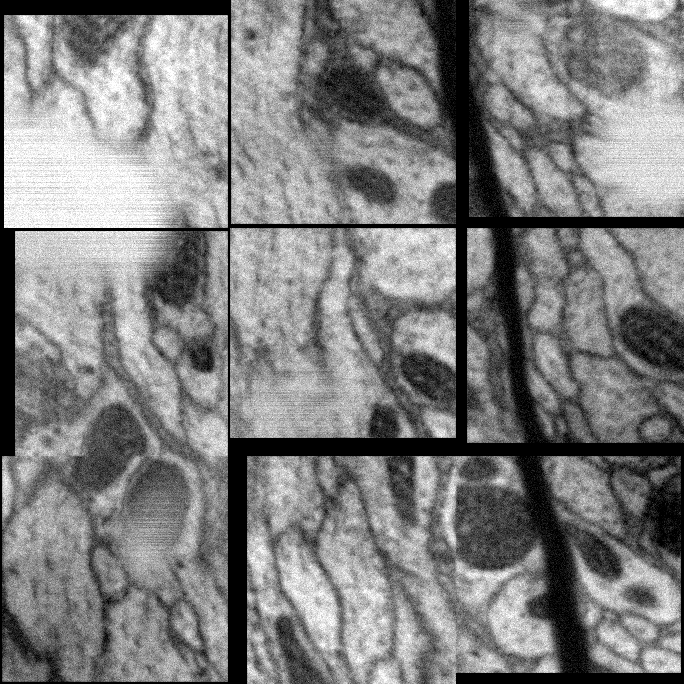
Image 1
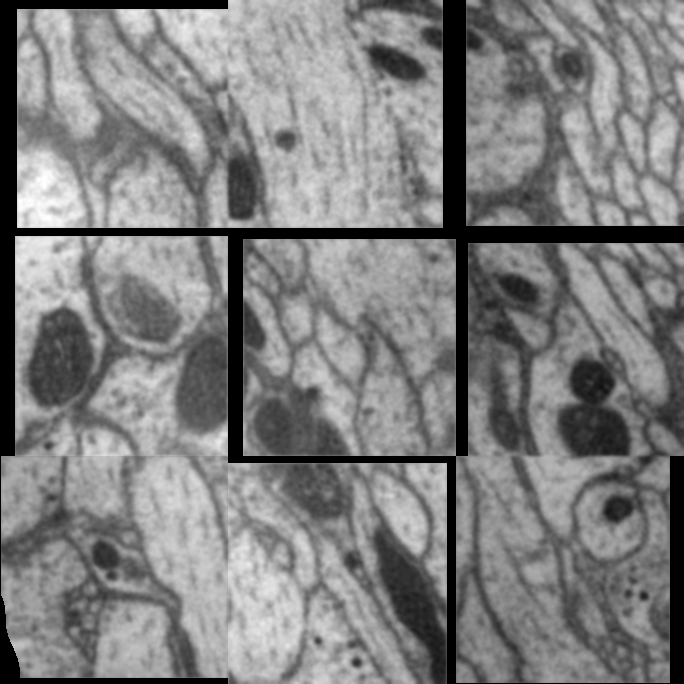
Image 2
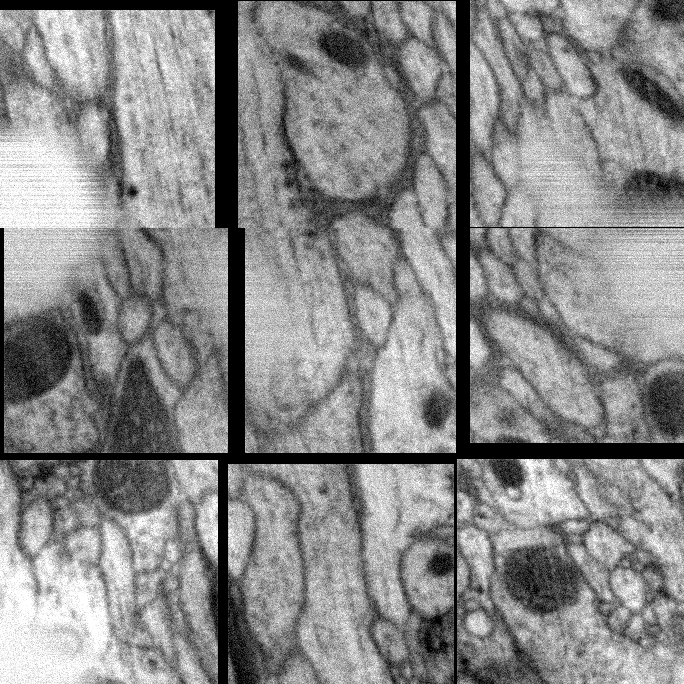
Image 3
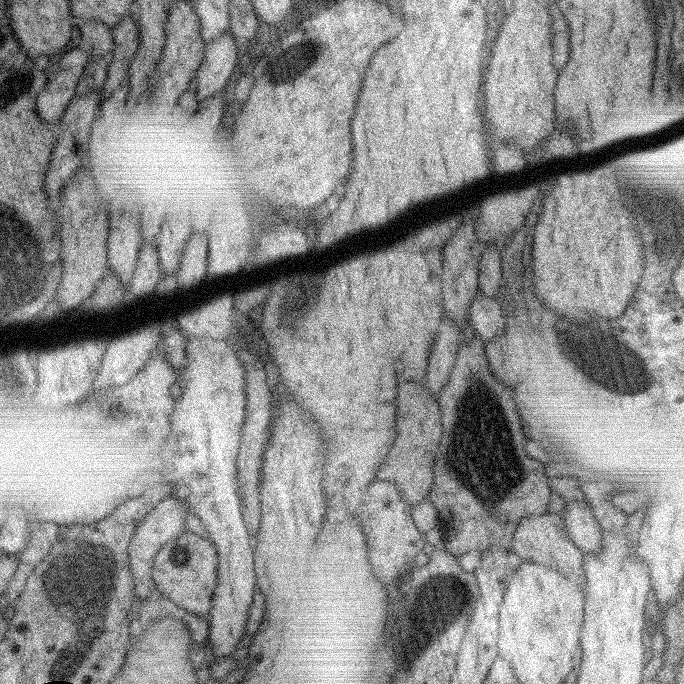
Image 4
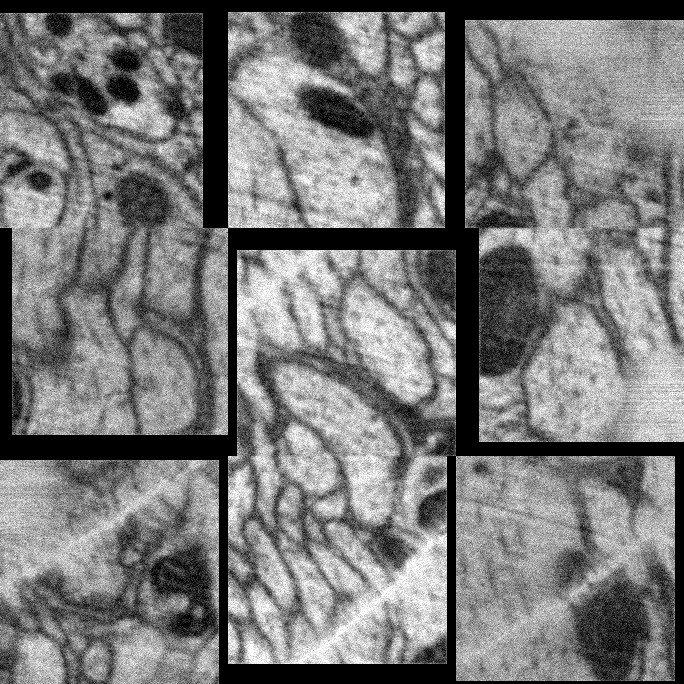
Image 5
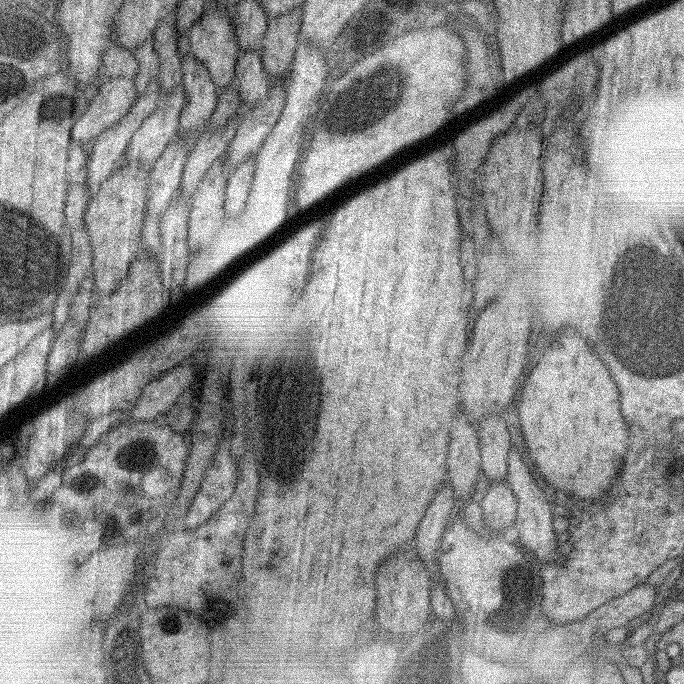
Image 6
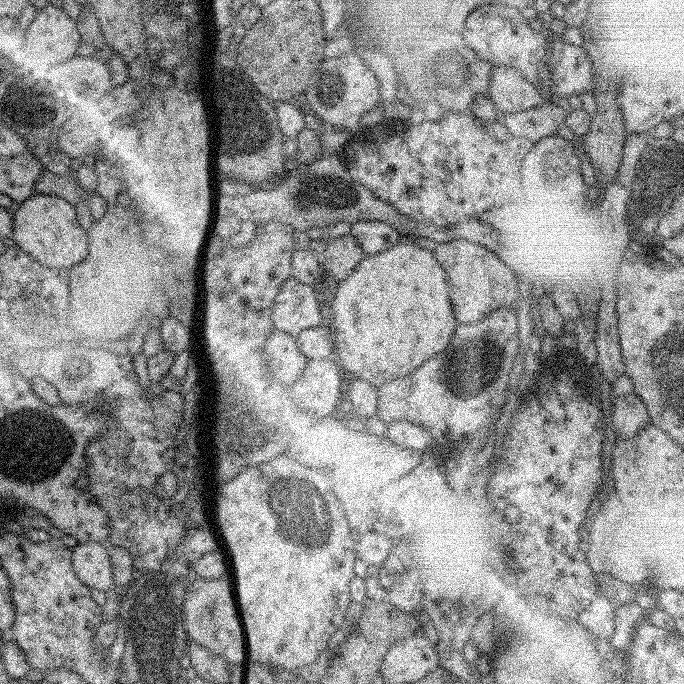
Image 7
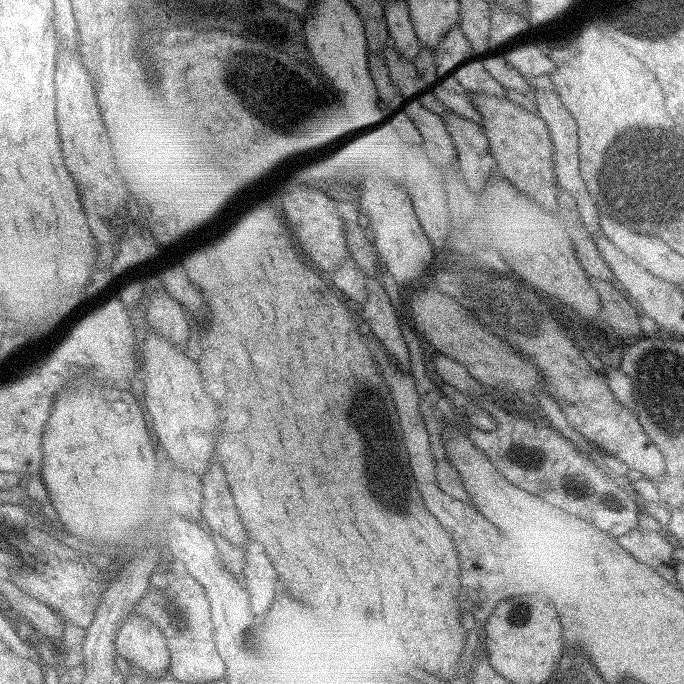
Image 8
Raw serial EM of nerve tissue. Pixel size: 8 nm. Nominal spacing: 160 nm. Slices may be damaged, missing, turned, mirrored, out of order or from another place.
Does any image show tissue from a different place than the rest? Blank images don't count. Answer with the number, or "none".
7

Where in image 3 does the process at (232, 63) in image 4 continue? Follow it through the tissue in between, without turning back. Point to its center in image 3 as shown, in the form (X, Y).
(420, 63)

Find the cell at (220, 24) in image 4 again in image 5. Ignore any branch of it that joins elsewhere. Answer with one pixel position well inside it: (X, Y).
(432, 48)

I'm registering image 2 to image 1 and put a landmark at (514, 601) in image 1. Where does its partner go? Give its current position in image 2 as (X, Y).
(595, 493)

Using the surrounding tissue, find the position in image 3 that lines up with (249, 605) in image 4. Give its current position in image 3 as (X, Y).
(368, 616)

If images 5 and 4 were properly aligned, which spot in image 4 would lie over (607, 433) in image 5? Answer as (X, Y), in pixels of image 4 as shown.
(549, 339)

